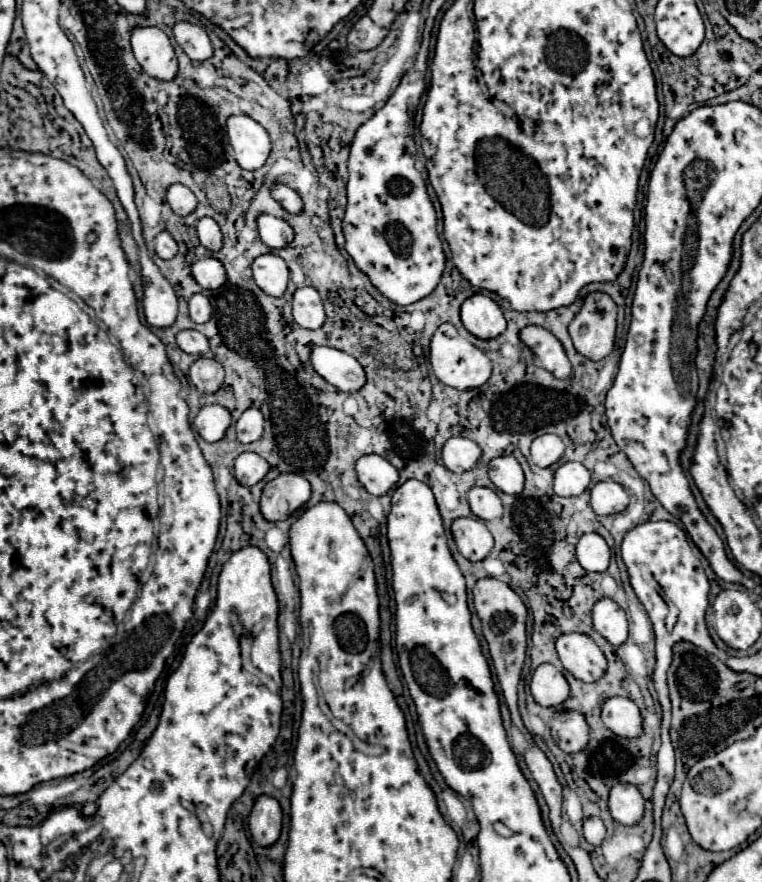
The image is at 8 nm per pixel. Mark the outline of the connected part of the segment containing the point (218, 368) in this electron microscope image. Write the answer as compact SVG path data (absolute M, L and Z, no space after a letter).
M198 358L190 366L190 382L200 392L218 392L224 382L224 368L212 358Z

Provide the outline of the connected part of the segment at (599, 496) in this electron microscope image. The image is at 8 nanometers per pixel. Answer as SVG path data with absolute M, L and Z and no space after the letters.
M612 480L598 482L596 486L592 486L590 492L592 492L592 500L590 502L592 502L592 508L594 508L594 512L598 516L618 514L618 512L626 510L626 506L630 502L628 492L620 484L616 484Z

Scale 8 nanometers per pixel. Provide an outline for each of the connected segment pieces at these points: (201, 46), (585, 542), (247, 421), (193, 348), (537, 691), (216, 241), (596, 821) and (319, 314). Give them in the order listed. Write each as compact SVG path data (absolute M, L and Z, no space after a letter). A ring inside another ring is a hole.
M178 22L174 26L174 38L176 42L180 44L180 48L192 58L192 60L198 60L198 62L204 62L208 60L214 50L212 50L212 42L208 38L208 34L196 26L196 24L190 24L190 22Z
M584 534L576 546L578 562L588 572L604 572L610 564L610 548L600 534Z
M248 408L236 422L236 436L242 444L254 442L262 436L262 412L258 408Z
M182 330L182 332L178 332L176 344L178 344L184 352L194 354L194 356L202 356L202 354L206 354L208 348L210 348L208 338L206 338L202 332L198 332L198 330Z
M542 664L536 668L532 676L530 692L540 706L556 708L564 704L564 700L570 696L570 686L566 678L552 664Z
M202 218L202 220L198 220L196 230L198 230L200 244L202 244L206 250L218 252L218 250L222 248L222 232L220 232L220 226L216 224L216 220L212 220L212 218Z
M586 818L584 820L584 838L592 844L592 846L600 846L606 838L606 828L604 822L600 818Z
M298 288L294 292L294 320L308 330L316 330L324 324L326 314L320 294L314 288Z

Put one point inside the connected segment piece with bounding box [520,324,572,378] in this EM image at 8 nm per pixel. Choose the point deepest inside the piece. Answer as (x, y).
(548, 351)

